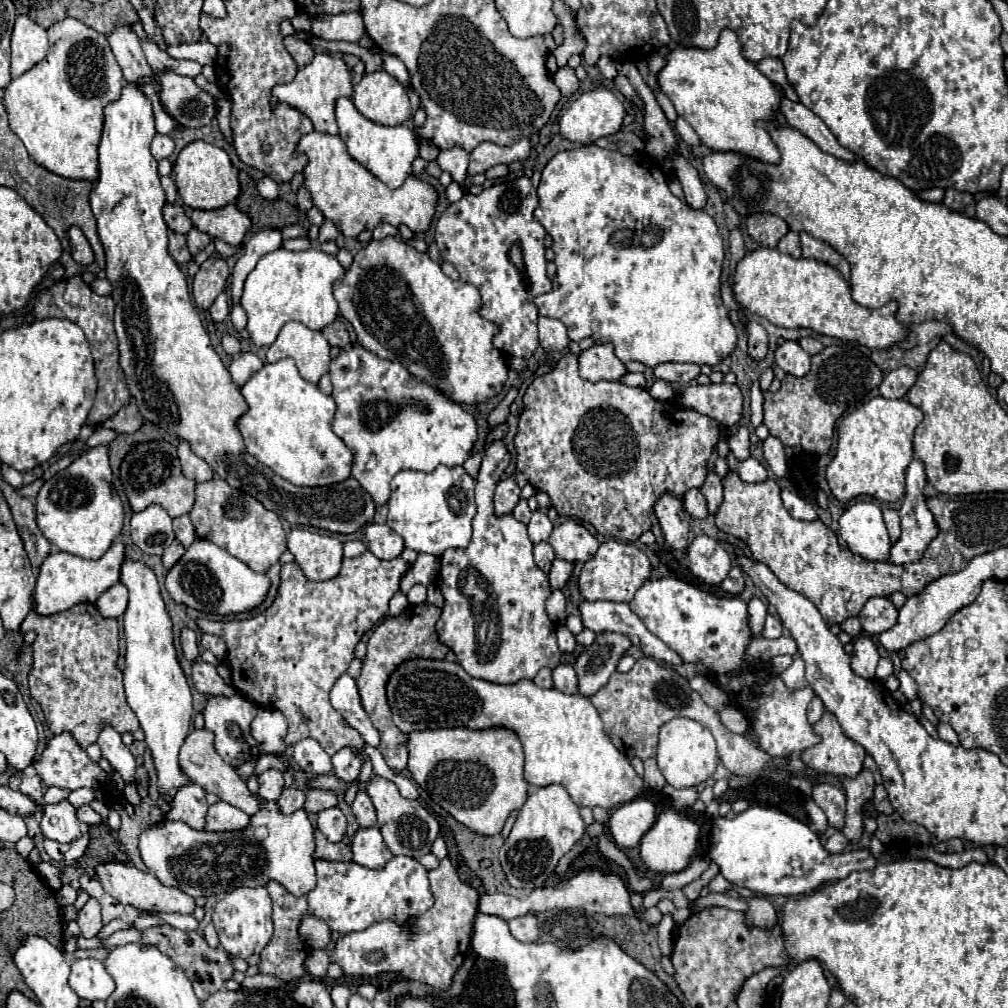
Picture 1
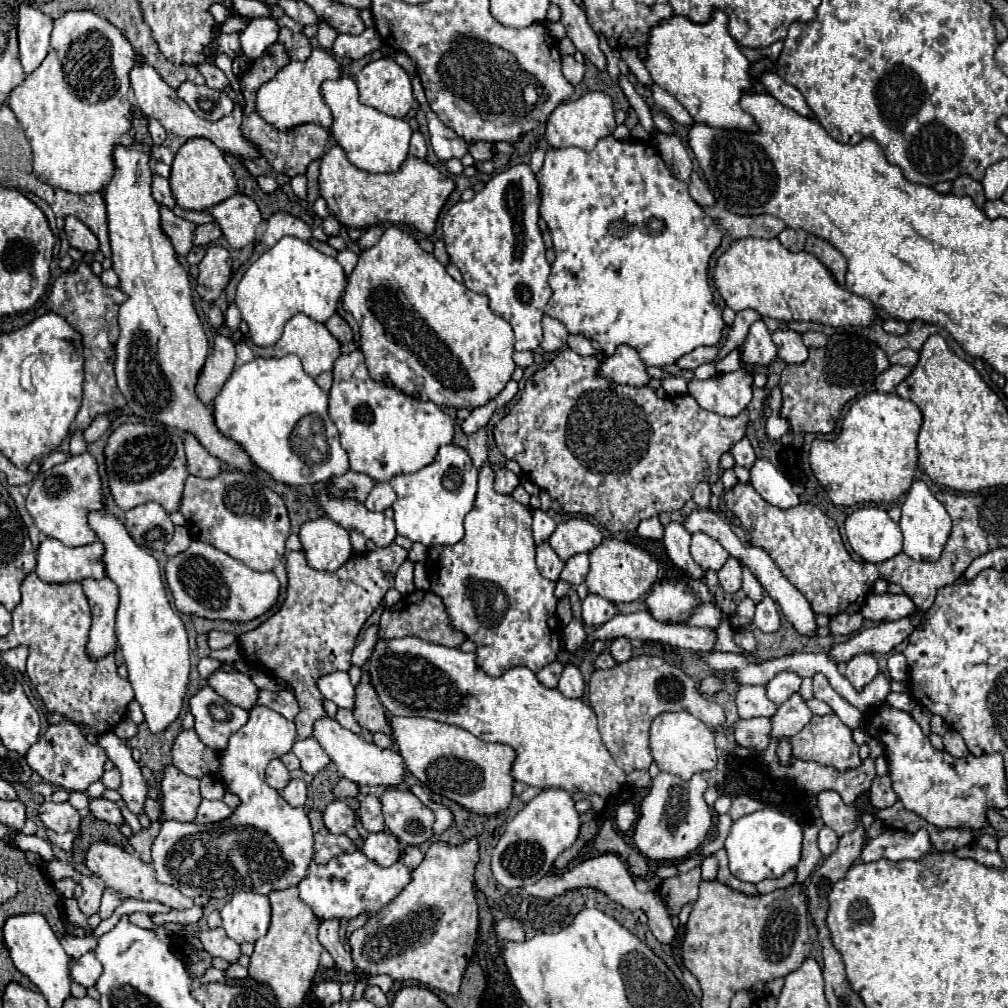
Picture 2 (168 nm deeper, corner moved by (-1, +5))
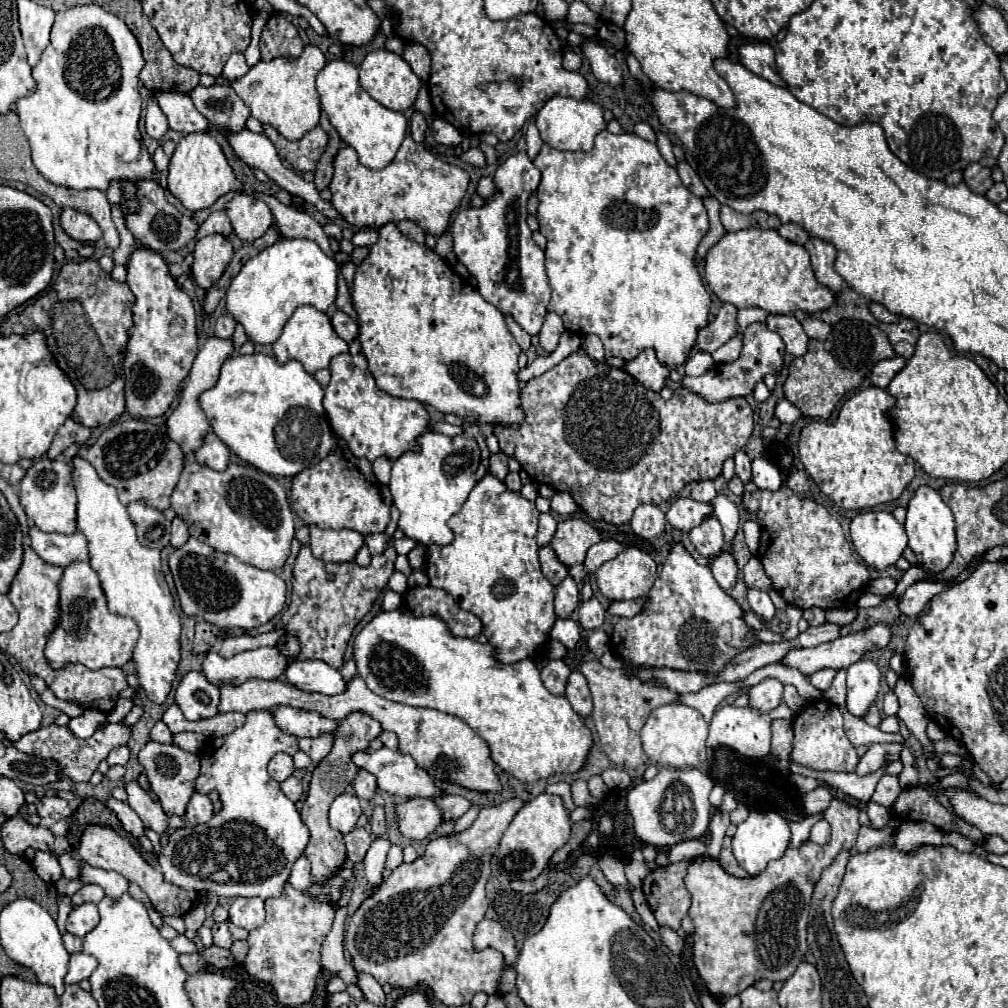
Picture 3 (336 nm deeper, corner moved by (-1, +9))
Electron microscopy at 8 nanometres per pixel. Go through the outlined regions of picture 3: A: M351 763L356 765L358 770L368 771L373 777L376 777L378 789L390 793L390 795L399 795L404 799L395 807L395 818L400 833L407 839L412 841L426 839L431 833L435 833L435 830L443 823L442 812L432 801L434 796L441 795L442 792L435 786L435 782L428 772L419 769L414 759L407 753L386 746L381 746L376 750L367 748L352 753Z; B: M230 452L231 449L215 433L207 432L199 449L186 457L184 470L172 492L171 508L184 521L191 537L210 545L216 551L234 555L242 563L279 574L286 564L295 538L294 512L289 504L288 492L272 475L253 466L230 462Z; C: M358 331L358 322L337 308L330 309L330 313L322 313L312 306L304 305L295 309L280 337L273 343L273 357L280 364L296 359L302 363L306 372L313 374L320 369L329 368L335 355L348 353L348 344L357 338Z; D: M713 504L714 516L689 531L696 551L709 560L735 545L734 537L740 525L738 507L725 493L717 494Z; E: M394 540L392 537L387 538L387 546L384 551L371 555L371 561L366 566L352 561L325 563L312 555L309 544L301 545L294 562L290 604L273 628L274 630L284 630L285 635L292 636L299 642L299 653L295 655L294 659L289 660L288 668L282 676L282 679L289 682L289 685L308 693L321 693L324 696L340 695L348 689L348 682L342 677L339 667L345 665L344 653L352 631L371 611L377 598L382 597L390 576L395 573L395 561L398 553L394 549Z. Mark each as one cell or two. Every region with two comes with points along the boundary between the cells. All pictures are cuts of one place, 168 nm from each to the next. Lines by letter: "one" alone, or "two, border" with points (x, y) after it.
A: two, border (431, 798), (411, 796), (404, 799)
B: two, border (191, 456), (201, 464), (218, 471), (223, 470), (229, 461)
C: two, border (329, 313), (328, 318), (333, 330), (348, 343)
D: two, border (714, 515), (722, 529), (724, 545), (726, 547)
E: two, border (294, 659), (316, 658), (338, 667)

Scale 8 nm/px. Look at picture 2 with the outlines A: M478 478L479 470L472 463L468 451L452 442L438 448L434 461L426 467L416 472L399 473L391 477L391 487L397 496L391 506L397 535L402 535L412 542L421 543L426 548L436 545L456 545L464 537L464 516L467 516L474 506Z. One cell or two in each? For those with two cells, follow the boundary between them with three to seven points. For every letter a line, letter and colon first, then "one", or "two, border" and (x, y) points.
A: one

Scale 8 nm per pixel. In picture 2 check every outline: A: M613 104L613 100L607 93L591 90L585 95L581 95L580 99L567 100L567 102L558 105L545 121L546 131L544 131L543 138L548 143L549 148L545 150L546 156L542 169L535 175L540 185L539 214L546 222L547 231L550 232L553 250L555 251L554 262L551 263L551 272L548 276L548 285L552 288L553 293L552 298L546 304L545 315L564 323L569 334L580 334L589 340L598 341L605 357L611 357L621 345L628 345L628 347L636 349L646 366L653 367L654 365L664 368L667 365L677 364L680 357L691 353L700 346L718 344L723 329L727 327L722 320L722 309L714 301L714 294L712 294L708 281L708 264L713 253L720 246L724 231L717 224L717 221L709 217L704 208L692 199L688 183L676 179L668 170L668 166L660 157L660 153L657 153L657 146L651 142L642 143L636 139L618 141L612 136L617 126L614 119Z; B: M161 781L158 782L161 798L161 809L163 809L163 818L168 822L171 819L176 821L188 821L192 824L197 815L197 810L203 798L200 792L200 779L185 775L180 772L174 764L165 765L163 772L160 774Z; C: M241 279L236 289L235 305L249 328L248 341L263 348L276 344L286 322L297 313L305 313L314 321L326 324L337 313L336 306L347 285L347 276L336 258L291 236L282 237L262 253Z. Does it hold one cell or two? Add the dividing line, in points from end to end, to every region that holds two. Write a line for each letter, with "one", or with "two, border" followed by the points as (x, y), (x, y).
A: two, border (611, 134), (604, 136), (590, 150), (584, 150), (577, 146), (549, 148)
B: one
C: one

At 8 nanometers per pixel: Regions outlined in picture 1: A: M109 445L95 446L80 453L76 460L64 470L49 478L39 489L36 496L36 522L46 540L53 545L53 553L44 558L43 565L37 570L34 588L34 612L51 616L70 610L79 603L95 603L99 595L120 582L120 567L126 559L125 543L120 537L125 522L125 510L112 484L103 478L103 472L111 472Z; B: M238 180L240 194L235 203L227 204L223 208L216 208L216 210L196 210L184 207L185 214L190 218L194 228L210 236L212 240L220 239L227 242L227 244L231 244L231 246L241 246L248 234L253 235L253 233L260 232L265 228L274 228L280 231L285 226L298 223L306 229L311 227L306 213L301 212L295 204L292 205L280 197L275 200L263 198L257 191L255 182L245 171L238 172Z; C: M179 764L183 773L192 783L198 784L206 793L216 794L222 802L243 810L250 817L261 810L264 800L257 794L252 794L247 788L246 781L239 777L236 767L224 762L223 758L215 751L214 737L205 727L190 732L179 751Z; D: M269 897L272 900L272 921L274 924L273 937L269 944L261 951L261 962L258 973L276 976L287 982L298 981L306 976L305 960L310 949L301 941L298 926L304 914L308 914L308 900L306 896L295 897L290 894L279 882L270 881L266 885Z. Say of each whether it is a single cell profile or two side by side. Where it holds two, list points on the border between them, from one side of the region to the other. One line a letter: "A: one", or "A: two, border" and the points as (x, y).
A: two, border (119, 539), (95, 559), (81, 557), (62, 550), (55, 550)
B: two, border (235, 203), (250, 221), (250, 226), (247, 229), (248, 233)
C: one
D: one

